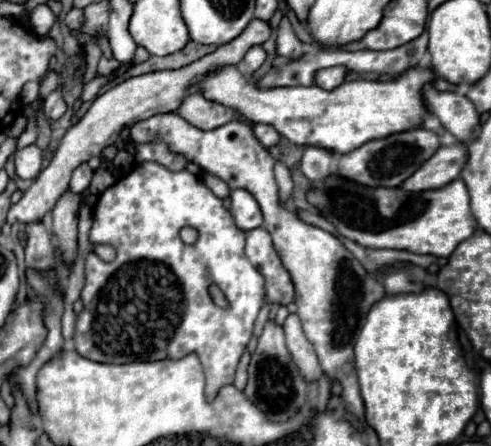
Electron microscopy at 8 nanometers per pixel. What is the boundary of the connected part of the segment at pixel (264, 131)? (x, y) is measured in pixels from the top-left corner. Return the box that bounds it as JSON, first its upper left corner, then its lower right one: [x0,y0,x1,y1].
[253,125,279,147]

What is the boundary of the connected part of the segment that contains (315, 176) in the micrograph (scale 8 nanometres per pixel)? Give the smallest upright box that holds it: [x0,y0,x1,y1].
[301,147,331,181]

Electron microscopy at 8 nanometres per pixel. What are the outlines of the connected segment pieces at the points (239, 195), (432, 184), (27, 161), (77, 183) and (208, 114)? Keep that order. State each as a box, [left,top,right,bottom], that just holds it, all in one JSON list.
[[231,189,263,231],[401,143,469,191],[15,145,43,179],[69,163,93,193],[177,91,235,129]]

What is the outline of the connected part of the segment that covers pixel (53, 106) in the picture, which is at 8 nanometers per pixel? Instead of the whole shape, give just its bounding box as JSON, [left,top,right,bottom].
[45,91,67,121]

